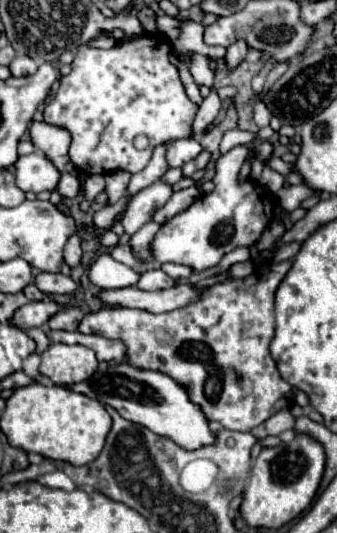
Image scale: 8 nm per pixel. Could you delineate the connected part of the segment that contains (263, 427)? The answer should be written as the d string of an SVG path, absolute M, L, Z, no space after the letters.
M280 410L274 416L270 416L268 420L254 428L251 433L257 439L264 439L266 436L280 436L286 430L294 428L294 418L290 414L290 410Z

